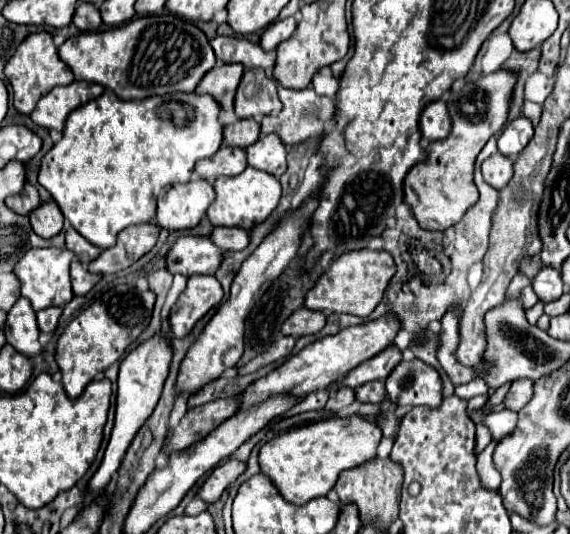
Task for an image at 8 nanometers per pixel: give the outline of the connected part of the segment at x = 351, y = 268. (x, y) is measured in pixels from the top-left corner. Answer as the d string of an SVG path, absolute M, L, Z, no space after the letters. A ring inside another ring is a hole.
M350 251L338 257L330 269L316 281L316 285L306 295L306 307L324 313L350 313L358 317L368 317L374 307L382 301L384 289L396 273L394 259L388 251Z

